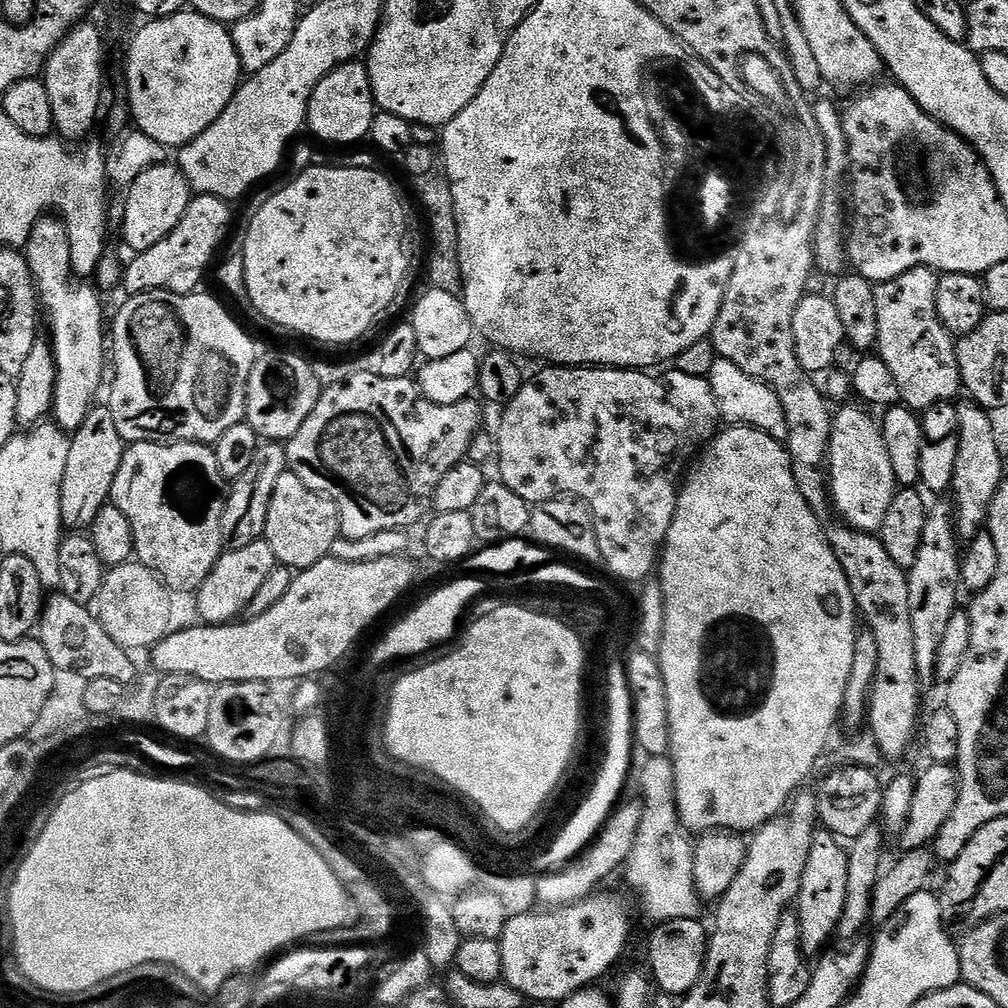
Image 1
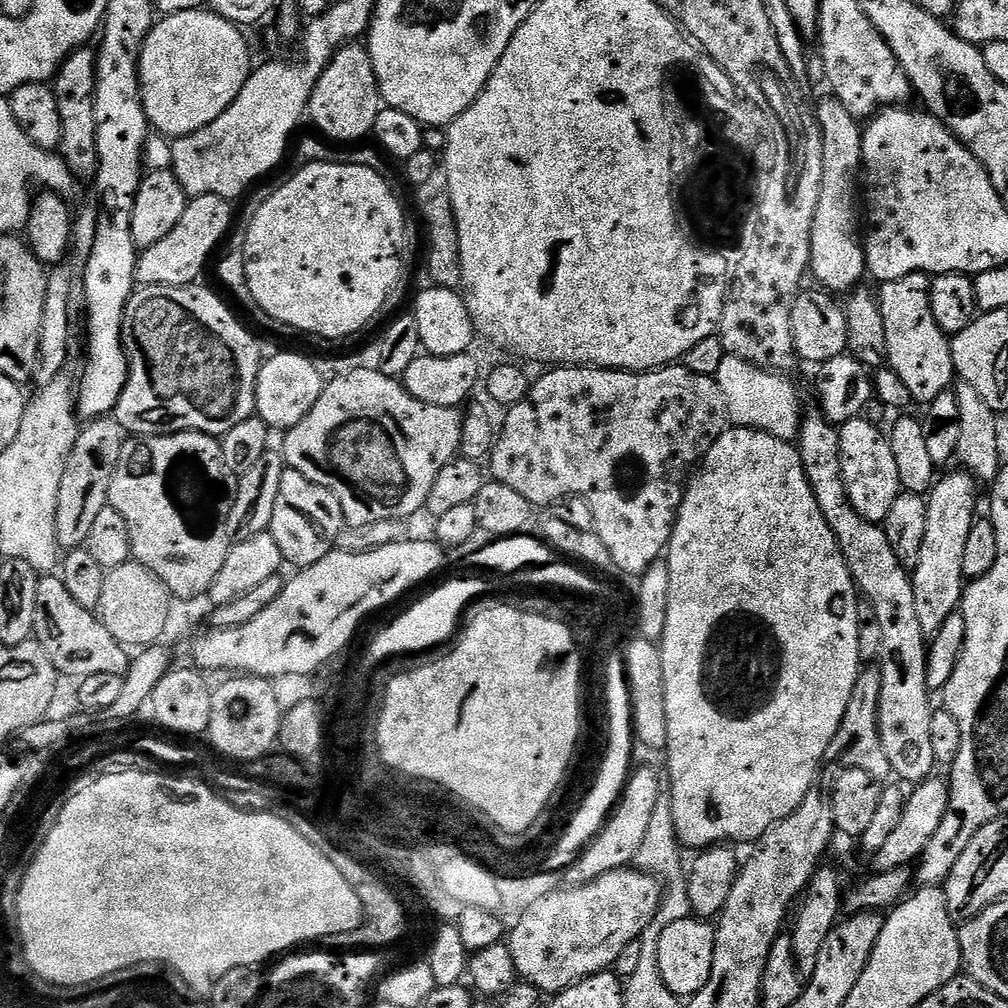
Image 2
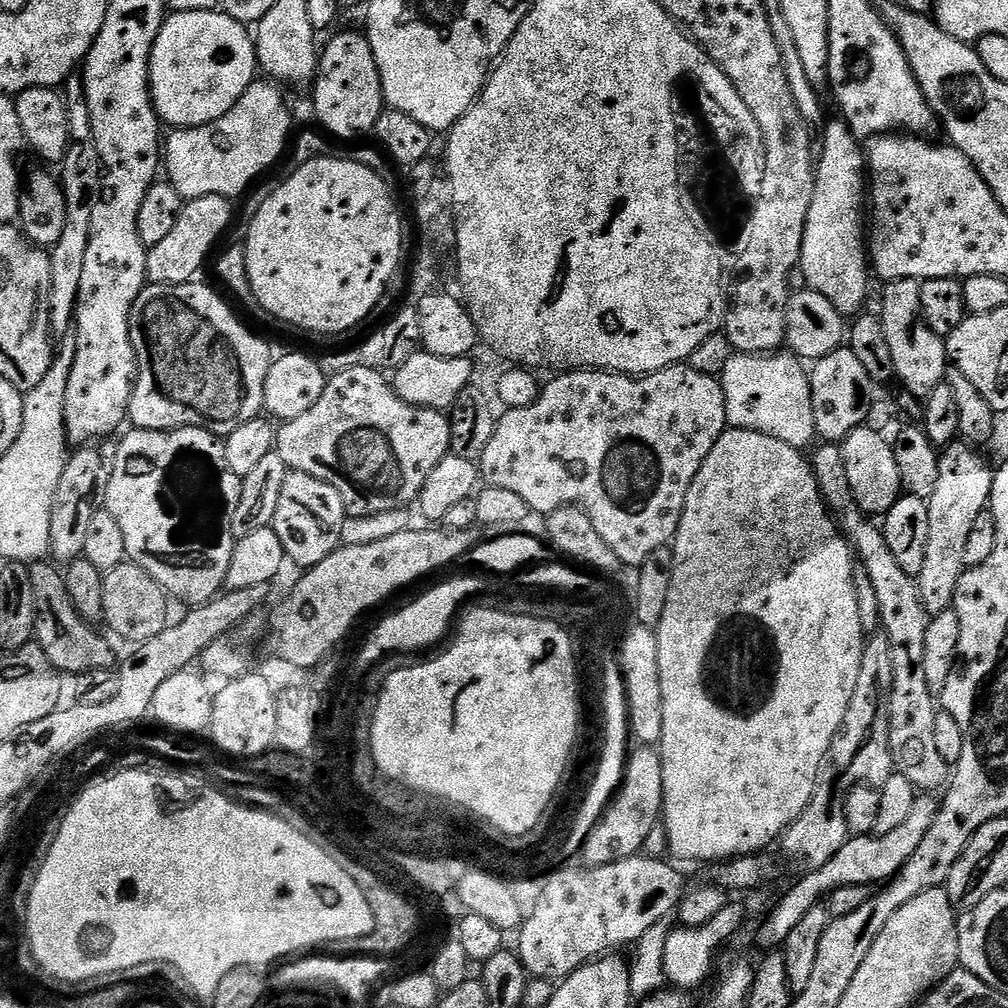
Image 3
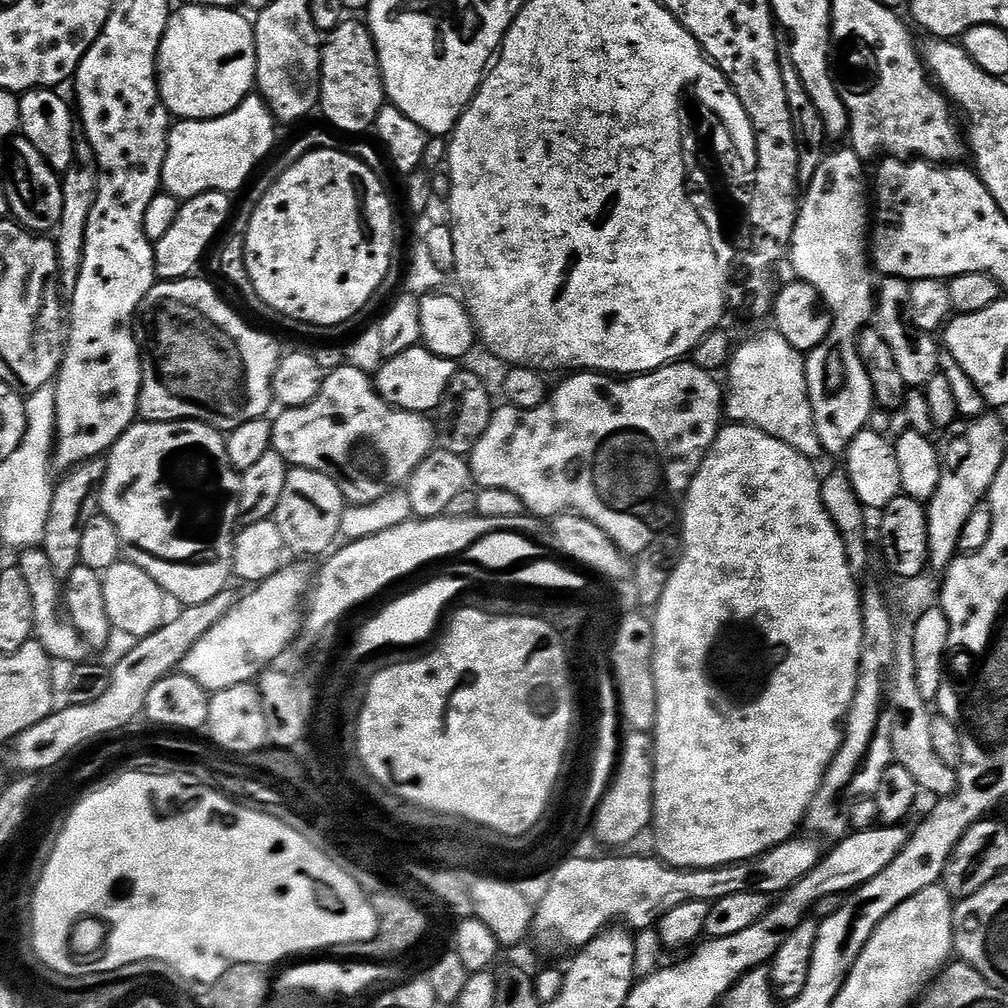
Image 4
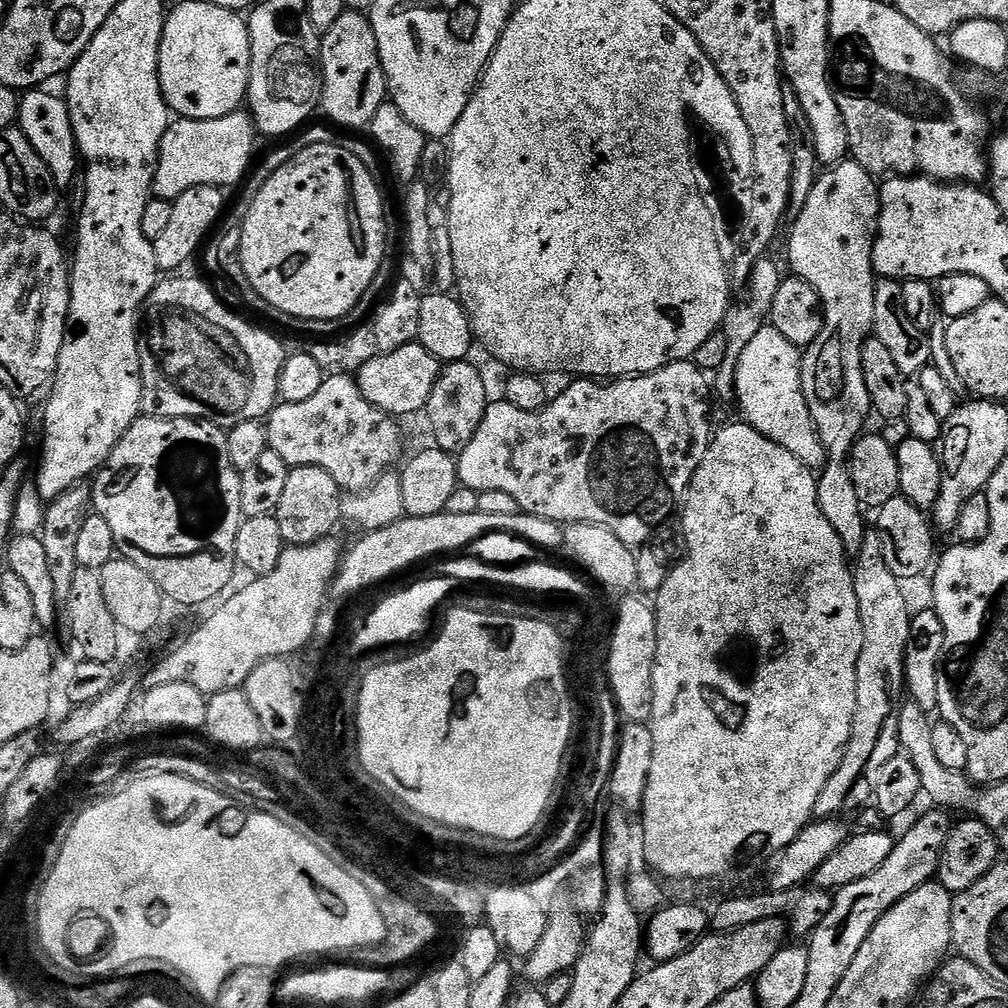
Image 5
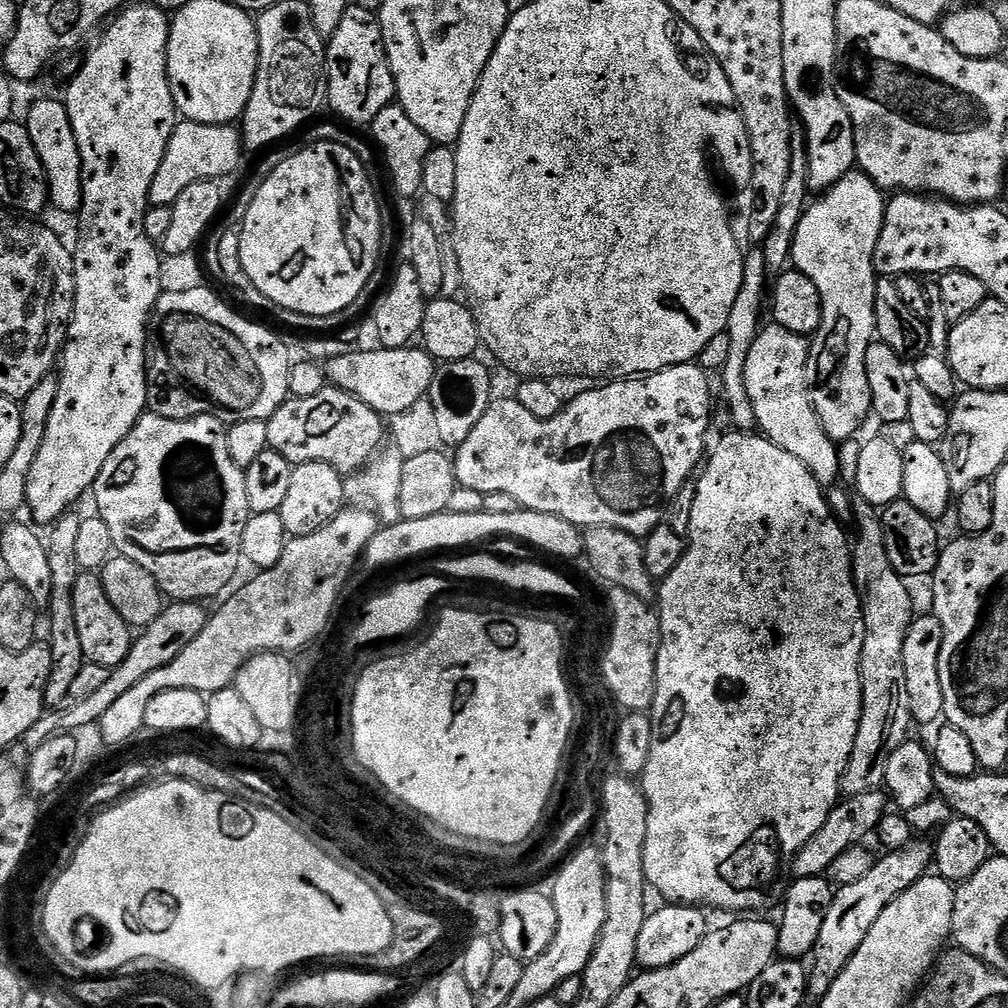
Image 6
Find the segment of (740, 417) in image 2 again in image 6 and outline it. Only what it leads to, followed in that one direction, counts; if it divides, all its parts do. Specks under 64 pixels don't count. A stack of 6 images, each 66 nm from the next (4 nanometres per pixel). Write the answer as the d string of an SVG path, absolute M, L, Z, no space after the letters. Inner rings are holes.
M776 323L761 327L746 357L745 384L754 408L756 428L774 446L782 446L786 454L794 454L802 466L816 476L821 485L828 486L840 475L840 454L837 441L822 430L818 414L808 397L806 358L809 341Z

